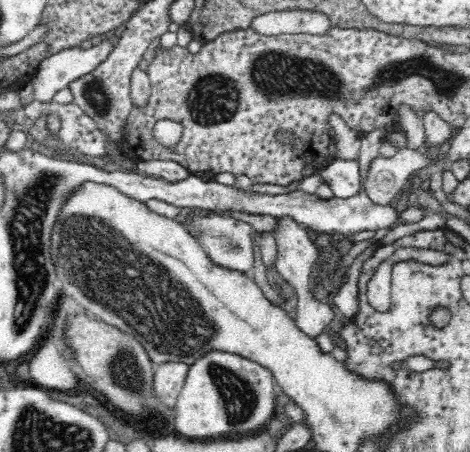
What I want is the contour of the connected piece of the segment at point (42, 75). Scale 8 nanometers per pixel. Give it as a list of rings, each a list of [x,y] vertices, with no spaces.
[[[109,34],[107,39],[88,50],[68,47],[43,58],[30,80],[36,91],[36,100],[52,102],[55,92],[69,82],[90,74],[106,60],[114,42],[115,35]]]

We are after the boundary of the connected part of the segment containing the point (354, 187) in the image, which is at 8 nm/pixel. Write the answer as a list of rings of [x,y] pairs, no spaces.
[[[337,156],[318,173],[330,185],[334,196],[352,198],[362,194],[362,174],[360,174],[360,159],[342,160]]]

